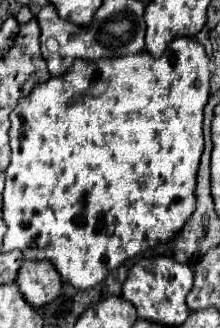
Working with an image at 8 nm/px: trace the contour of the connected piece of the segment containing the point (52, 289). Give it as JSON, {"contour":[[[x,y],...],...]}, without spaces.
{"contour":[[[30,260],[22,262],[16,284],[22,298],[26,298],[26,302],[32,308],[50,304],[60,294],[62,288],[62,280],[58,278],[58,272],[54,272],[50,262],[30,262]]]}

